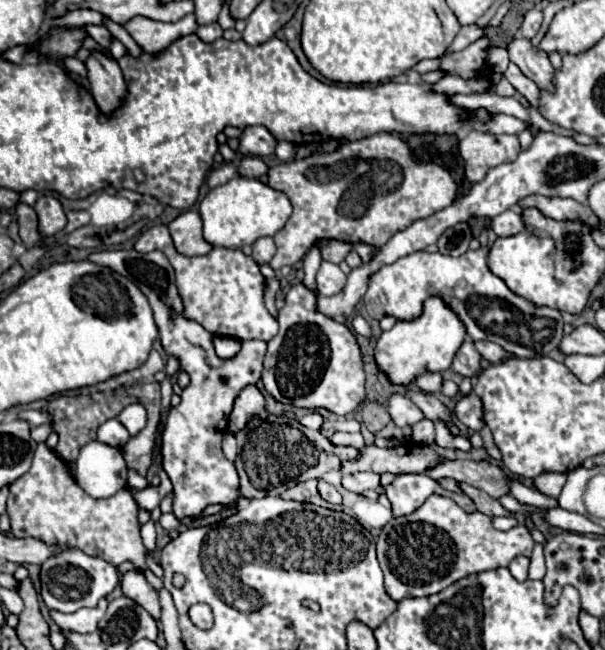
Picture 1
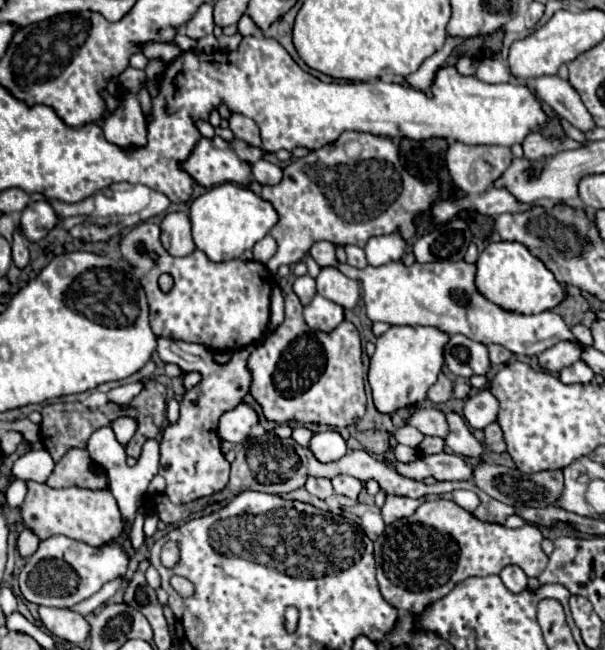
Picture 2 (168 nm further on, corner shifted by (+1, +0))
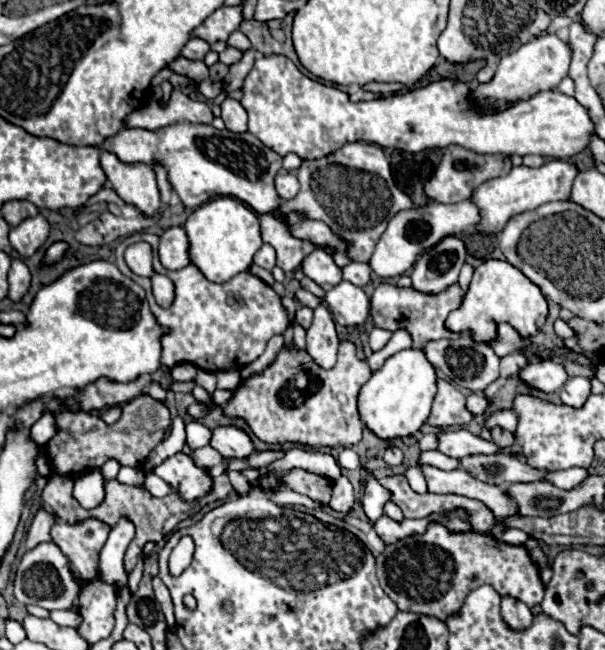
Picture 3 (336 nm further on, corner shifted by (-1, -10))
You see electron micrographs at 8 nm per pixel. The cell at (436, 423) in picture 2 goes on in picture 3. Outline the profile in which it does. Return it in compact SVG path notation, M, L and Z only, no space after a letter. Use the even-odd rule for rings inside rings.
M464 428L458 430L440 430L436 434L438 438L438 450L452 458L464 458L470 454L494 454L500 452L500 448L494 442L484 442L480 436L470 434Z

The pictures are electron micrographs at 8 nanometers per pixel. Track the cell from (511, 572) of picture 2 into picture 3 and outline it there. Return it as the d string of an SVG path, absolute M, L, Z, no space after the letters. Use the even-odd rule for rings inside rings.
M504 596L502 598L502 618L506 620L506 624L510 624L510 628L528 628L532 620L532 612L522 600Z

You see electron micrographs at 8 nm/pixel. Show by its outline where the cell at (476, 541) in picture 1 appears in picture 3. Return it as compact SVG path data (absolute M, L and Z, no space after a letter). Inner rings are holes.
M430 522L428 530L420 536L408 536L396 544L386 546L386 550L376 558L376 576L380 580L382 590L394 600L398 610L434 616L438 620L446 620L456 614L466 598L466 594L482 584L494 586L500 596L514 596L528 606L540 604L544 598L544 582L540 578L538 566L532 560L526 546L510 546L506 542L496 540L494 536L486 536L480 532L450 532L446 526L438 522Z

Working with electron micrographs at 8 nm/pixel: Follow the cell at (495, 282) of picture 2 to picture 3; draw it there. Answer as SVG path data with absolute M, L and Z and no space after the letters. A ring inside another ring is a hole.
M488 258L484 260L482 266L474 270L474 278L464 296L462 308L448 314L446 326L454 332L468 332L474 336L474 340L490 342L494 338L496 324L500 322L512 324L520 332L520 336L530 338L540 330L546 316L548 316L548 302L542 290L510 262Z

